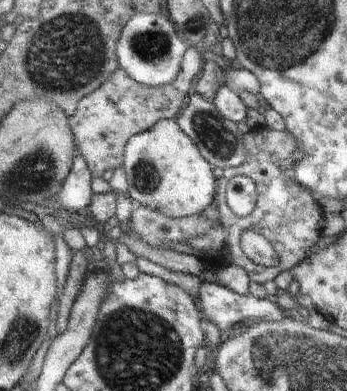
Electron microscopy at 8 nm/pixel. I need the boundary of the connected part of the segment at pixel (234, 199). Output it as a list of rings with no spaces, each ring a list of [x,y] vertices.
[[[235,175],[225,183],[226,203],[236,217],[249,216],[255,210],[257,193],[254,181],[245,175]]]

